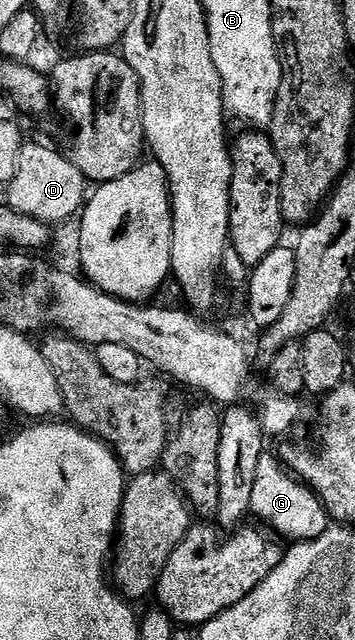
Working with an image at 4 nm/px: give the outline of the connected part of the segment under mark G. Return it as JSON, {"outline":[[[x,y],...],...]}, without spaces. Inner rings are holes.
{"outline":[[[265,454],[258,458],[258,471],[254,477],[254,495],[250,498],[250,506],[251,515],[257,516],[265,529],[271,530],[284,542],[316,540],[326,534],[330,527],[330,517],[324,503],[303,480],[288,471],[279,455]]]}

